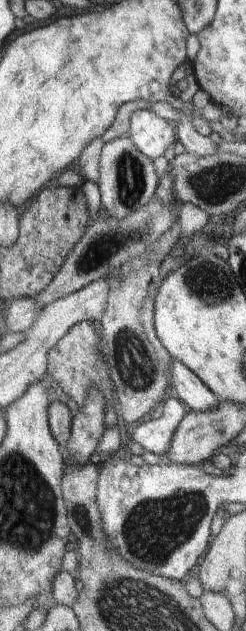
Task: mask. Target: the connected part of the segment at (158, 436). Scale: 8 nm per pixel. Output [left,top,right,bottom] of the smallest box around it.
[132,398,186,458]

